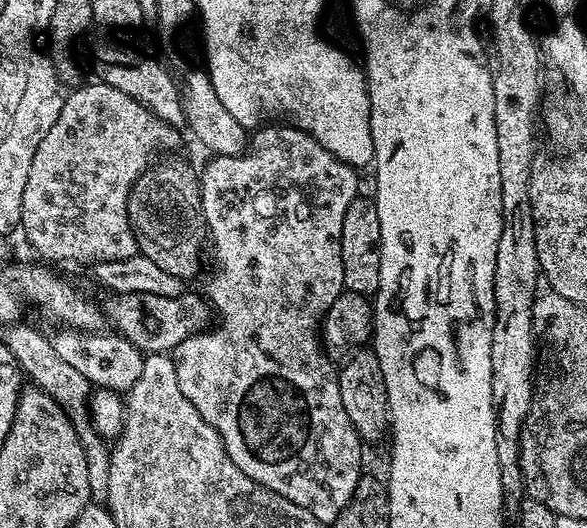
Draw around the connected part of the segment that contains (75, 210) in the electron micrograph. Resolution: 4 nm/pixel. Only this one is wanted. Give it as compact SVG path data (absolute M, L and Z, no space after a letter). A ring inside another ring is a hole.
M95 83L96 85L84 85L81 89L70 92L64 98L64 106L58 115L58 119L54 119L54 127L50 127L50 131L46 131L46 139L42 139L42 143L38 143L38 151L34 151L34 163L30 163L30 175L26 175L26 191L22 191L22 215L20 216L19 228L24 229L24 233L28 236L28 241L41 253L43 260L48 263L56 263L52 261L88 261L87 263L95 263L97 261L117 261L118 259L130 259L137 256L138 238L136 232L132 230L132 224L128 218L128 196L132 190L132 184L144 174L144 170L150 164L150 158L159 158L163 149L176 149L180 145L180 132L177 126L166 123L149 111L146 107L142 107L142 103L138 103L134 99L130 99L130 95L126 95L123 91L118 91L118 87L110 87L103 83Z

